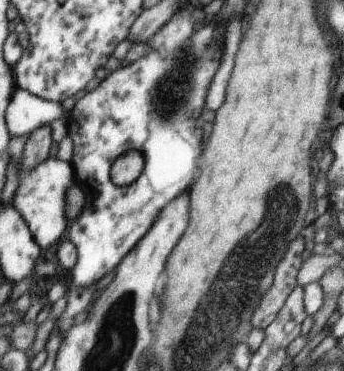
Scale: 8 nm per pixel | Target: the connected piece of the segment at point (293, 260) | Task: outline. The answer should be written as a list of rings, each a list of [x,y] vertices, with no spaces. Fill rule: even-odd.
[[[296,236],[286,249],[283,258],[274,268],[270,285],[265,289],[258,305],[253,309],[249,319],[249,326],[263,330],[282,307],[284,300],[297,286],[297,273],[302,263],[304,241],[301,236]]]

